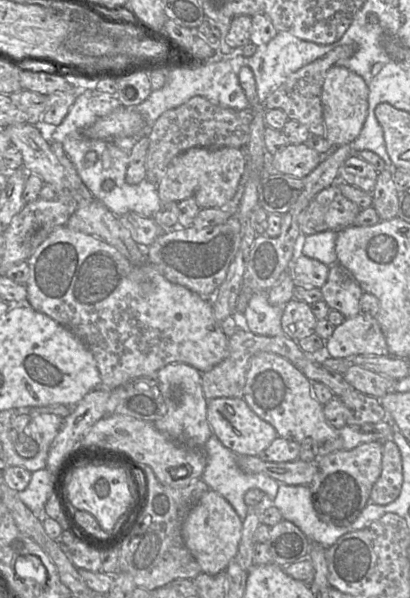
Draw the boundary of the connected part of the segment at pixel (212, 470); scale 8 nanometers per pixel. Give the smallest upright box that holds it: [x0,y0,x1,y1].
[201,434,280,521]

